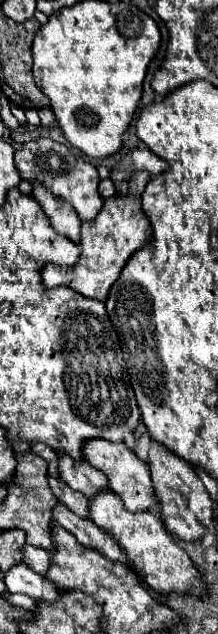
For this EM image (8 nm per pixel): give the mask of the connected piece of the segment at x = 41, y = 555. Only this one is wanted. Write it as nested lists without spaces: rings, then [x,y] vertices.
[[[24,544],[24,554],[26,554],[26,564],[34,572],[46,576],[46,570],[50,568],[50,552],[40,550],[40,548],[34,548],[30,544]]]

